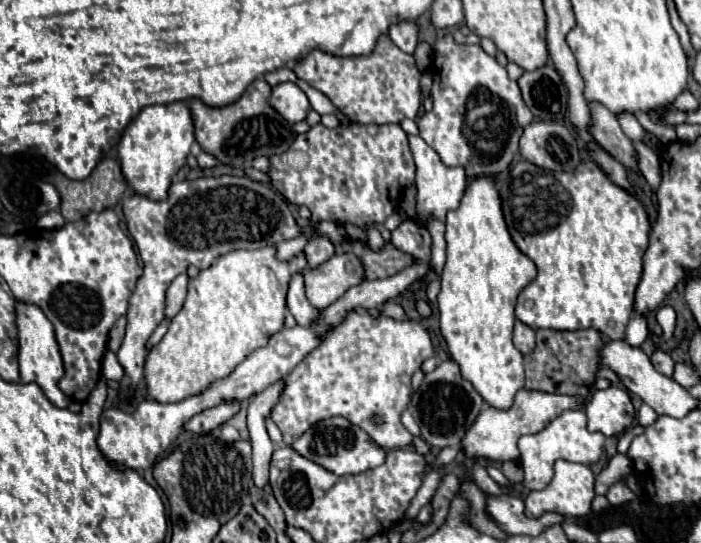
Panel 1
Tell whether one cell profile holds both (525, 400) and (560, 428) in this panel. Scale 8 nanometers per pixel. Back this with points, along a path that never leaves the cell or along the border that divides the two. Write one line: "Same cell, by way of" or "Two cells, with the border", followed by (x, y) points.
Two cells, with the border (518, 462), (520, 459), (518, 440), (522, 436), (541, 432), (552, 420), (560, 416), (564, 410), (583, 409)

